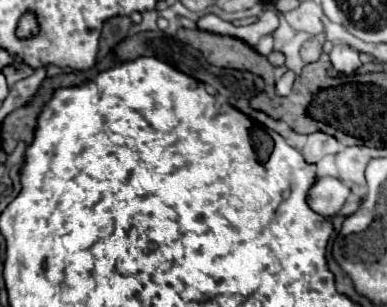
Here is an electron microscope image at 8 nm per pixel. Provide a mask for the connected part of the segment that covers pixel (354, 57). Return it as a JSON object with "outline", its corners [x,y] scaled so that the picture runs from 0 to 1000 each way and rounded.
{"outline":[[[871,143],[860,150],[855,163],[855,208],[871,235],[886,235],[886,241],[912,241],[938,202],[933,202],[933,176],[902,150],[886,150],[886,143]]]}

